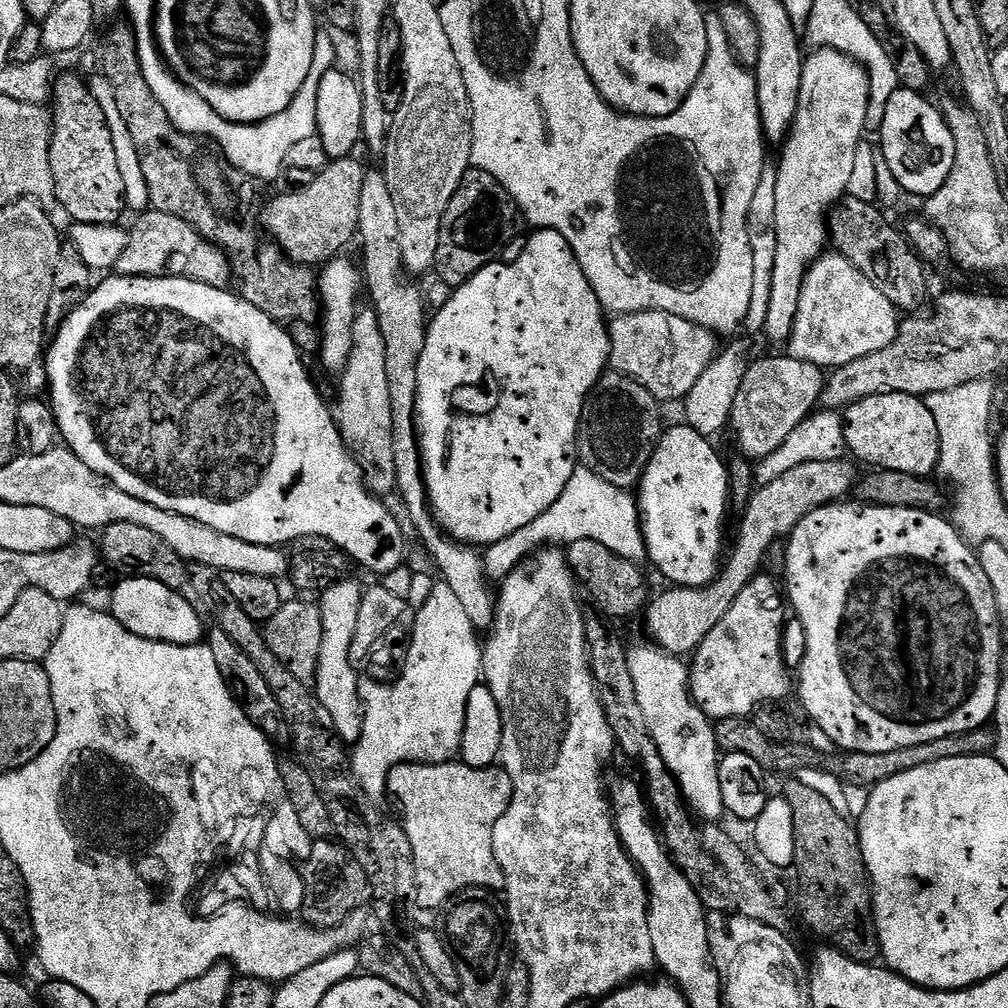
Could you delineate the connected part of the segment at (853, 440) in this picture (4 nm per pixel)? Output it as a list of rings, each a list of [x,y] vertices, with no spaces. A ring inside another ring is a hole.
[[[878,394],[874,398],[866,398],[862,402],[852,404],[849,408],[843,409],[842,419],[844,422],[844,442],[849,453],[853,452],[864,464],[872,464],[873,469],[886,472],[901,472],[911,476],[931,477],[937,471],[940,462],[940,443],[938,442],[938,425],[934,422],[934,414],[924,405],[923,399],[918,396],[907,396],[906,394]]]

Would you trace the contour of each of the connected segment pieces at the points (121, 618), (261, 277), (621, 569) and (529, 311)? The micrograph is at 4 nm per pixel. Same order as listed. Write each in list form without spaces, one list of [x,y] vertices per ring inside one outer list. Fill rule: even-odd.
[[[130,576],[121,579],[116,587],[111,589],[110,615],[119,624],[126,626],[130,634],[138,634],[138,638],[164,640],[168,644],[178,646],[199,644],[205,639],[206,627],[204,628],[203,622],[200,621],[201,613],[197,605],[191,599],[188,601],[184,594],[183,591],[170,586],[162,586],[162,582],[154,582],[141,576]]]
[[[127,23],[115,24],[107,29],[109,32],[100,44],[99,71],[108,79],[110,86],[114,86],[122,119],[130,130],[130,138],[134,138],[134,146],[138,146],[138,154],[142,158],[142,174],[146,174],[146,186],[150,190],[151,207],[162,214],[174,214],[174,218],[182,218],[182,222],[190,222],[202,238],[224,251],[231,263],[233,277],[237,281],[240,279],[238,294],[246,302],[250,302],[250,306],[262,310],[262,314],[266,314],[281,326],[287,326],[296,320],[316,324],[322,316],[317,273],[307,264],[295,264],[276,246],[264,248],[256,256],[256,232],[248,225],[248,188],[244,185],[249,183],[250,177],[235,168],[215,143],[186,134],[178,130],[174,122],[170,122],[166,110],[162,110],[162,102],[158,102],[158,98],[150,94],[150,86],[146,86],[146,78],[142,74],[140,59],[136,53],[136,38],[131,27]]]
[[[580,537],[567,547],[566,555],[573,575],[583,587],[586,586],[602,613],[610,618],[628,618],[645,609],[650,595],[648,596],[648,588],[640,566],[635,561],[608,551],[600,542]]]
[[[541,228],[531,233],[533,236],[524,244],[524,249],[520,252],[520,257],[513,264],[500,264],[501,262],[493,262],[487,264],[478,274],[474,274],[465,282],[461,288],[455,289],[450,298],[450,302],[446,302],[446,306],[442,306],[435,313],[436,316],[431,317],[428,324],[428,333],[426,334],[426,346],[422,350],[422,358],[418,362],[418,402],[416,403],[416,433],[420,436],[420,457],[424,463],[424,484],[428,487],[428,502],[432,509],[433,516],[441,528],[448,533],[454,540],[459,540],[462,544],[469,546],[491,546],[497,544],[502,538],[510,538],[510,534],[514,534],[514,530],[522,530],[522,526],[530,526],[530,522],[534,522],[534,518],[538,518],[538,514],[542,514],[546,510],[550,510],[550,506],[554,506],[554,502],[558,502],[558,498],[562,494],[562,490],[566,490],[566,482],[570,482],[570,478],[578,467],[578,437],[580,434],[580,415],[584,409],[584,403],[588,400],[588,395],[592,392],[592,387],[600,381],[600,377],[604,375],[609,367],[608,355],[610,354],[610,338],[608,337],[609,321],[606,319],[606,313],[601,308],[598,298],[594,294],[594,290],[590,286],[590,282],[586,278],[586,274],[582,274],[582,266],[578,266],[578,258],[574,258],[574,254],[570,250],[570,246],[566,242],[566,238],[562,238],[562,234],[558,234],[549,228]]]

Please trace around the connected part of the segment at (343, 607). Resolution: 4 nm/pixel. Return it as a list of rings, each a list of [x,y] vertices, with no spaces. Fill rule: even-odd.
[[[349,578],[331,584],[319,597],[318,607],[322,614],[322,654],[314,681],[314,691],[320,704],[330,710],[334,717],[336,735],[352,746],[362,734],[364,726],[364,704],[360,700],[361,677],[356,676],[357,665],[350,662],[350,642],[354,638],[354,626],[358,626],[358,606],[362,606],[364,588]]]

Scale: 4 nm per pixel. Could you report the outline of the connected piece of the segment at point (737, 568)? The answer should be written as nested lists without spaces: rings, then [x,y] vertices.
[[[847,459],[830,462],[802,462],[802,466],[794,466],[794,470],[782,474],[782,478],[774,478],[757,487],[742,510],[744,516],[740,520],[740,533],[736,536],[736,545],[732,548],[732,557],[727,557],[719,576],[704,588],[669,587],[660,597],[647,605],[648,632],[655,643],[666,652],[681,658],[695,653],[700,643],[722,622],[726,610],[734,606],[738,594],[746,590],[753,578],[761,575],[764,555],[775,546],[776,540],[783,541],[791,536],[793,530],[815,508],[823,508],[826,504],[843,501],[847,492],[853,491],[858,475],[847,464]]]

